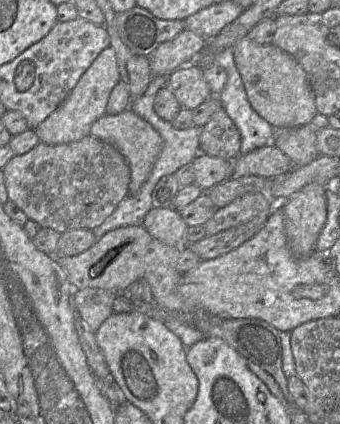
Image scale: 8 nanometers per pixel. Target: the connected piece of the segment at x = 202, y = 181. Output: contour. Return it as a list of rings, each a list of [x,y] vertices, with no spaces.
[[[197,155],[192,161],[194,184],[203,191],[230,179],[233,174],[233,160],[226,160],[210,155]]]

